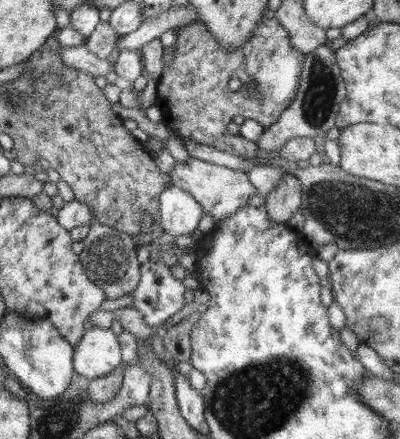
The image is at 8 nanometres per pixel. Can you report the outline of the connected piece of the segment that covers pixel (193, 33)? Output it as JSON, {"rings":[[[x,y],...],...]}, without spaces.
{"rings":[[[263,18],[256,27],[253,36],[247,40],[247,44],[231,52],[221,50],[219,42],[203,22],[191,23],[177,32],[175,54],[168,67],[164,64],[160,79],[156,83],[157,94],[154,102],[161,107],[162,122],[167,128],[181,137],[209,146],[215,146],[215,134],[217,134],[219,150],[245,158],[256,156],[258,147],[240,134],[229,134],[227,126],[230,122],[247,120],[247,118],[256,120],[265,129],[271,126],[296,97],[305,58],[304,53],[291,46],[287,30],[277,19]]]}

